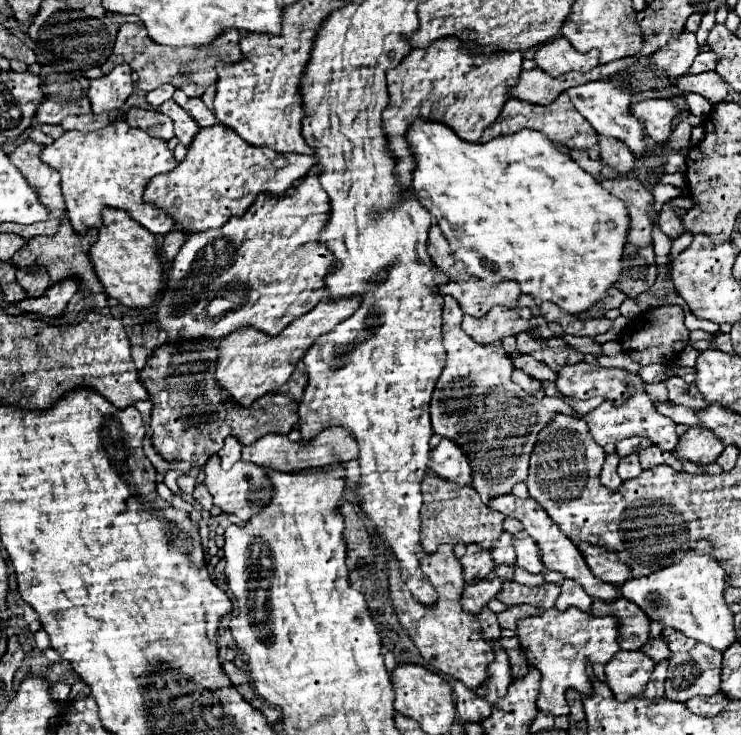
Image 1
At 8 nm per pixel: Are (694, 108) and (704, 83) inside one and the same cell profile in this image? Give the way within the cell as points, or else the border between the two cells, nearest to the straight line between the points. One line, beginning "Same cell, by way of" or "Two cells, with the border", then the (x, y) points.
Two cells, with the border (692, 96), (705, 97), (711, 104), (713, 104)

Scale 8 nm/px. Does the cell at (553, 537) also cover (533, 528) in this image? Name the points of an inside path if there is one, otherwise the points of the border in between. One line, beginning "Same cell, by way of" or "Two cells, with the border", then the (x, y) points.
Same cell, by way of (542, 533)

